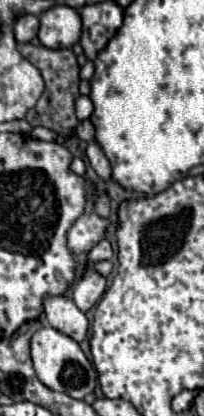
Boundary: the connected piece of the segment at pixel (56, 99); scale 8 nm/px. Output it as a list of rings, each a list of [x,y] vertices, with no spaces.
[[[19,44],[19,52],[41,70],[41,76],[45,80],[45,92],[37,100],[35,108],[31,108],[25,116],[25,120],[31,126],[45,126],[49,130],[55,130],[57,134],[67,134],[77,126],[75,118],[75,98],[79,98],[79,66],[77,58],[71,48],[51,50],[45,46],[33,46],[33,44]]]

